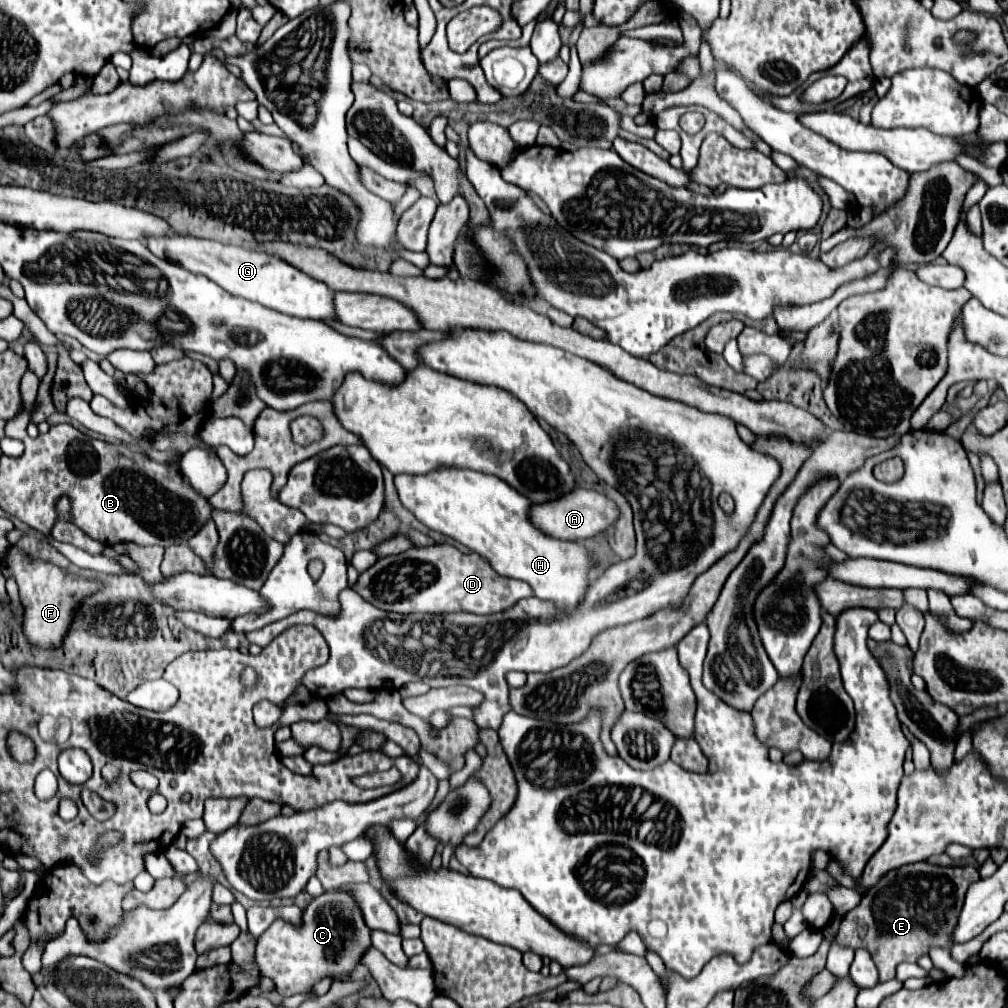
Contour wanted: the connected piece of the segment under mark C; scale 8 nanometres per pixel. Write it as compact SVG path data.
M331 890L317 898L313 898L307 908L301 914L301 924L291 924L283 918L277 918L271 928L267 928L257 938L257 964L261 968L261 974L271 978L277 986L277 992L281 996L293 996L293 994L311 994L315 984L319 984L323 978L349 978L353 970L361 964L363 954L371 948L371 928L365 924L363 912L355 900L355 896L349 890Z

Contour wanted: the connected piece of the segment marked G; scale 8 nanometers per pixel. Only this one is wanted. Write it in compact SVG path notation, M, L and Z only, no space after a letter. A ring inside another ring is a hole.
M175 234L175 238L151 238L151 242L147 242L147 248L159 258L171 258L173 262L187 268L189 272L207 276L209 280L213 280L233 296L259 302L271 310L297 316L297 318L337 322L335 302L333 302L335 292L329 290L327 284L297 270L277 254L241 248L241 246L239 248L227 246L221 242L181 236L181 234Z

